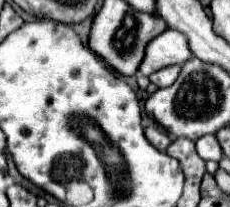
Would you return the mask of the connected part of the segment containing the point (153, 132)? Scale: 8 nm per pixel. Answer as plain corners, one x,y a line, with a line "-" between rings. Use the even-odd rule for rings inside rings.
147,127
145,129
145,135
147,135
147,141
153,145
153,147
157,147
157,149
161,149
161,151
165,151
167,147
169,147
169,135
161,129
161,127

